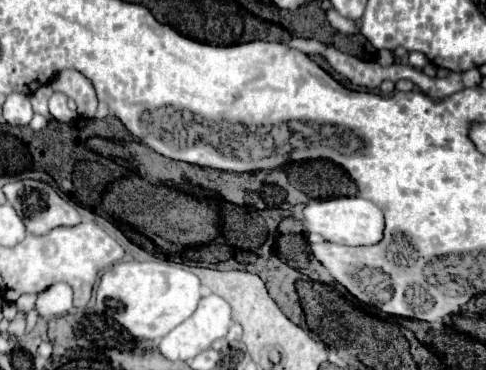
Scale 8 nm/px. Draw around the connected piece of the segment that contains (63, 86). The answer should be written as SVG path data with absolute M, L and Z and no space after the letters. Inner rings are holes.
M64 69L52 79L50 85L54 91L62 91L76 101L80 117L94 117L98 105L96 91L94 85L82 73L78 73L76 69Z

